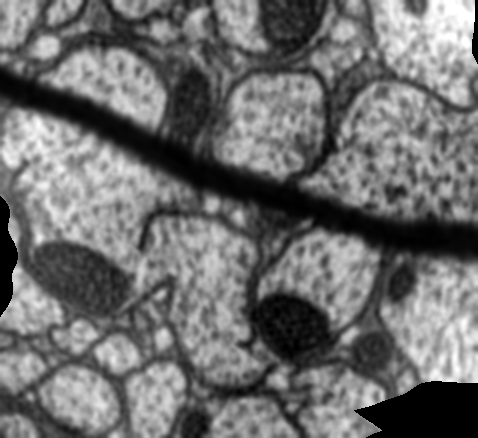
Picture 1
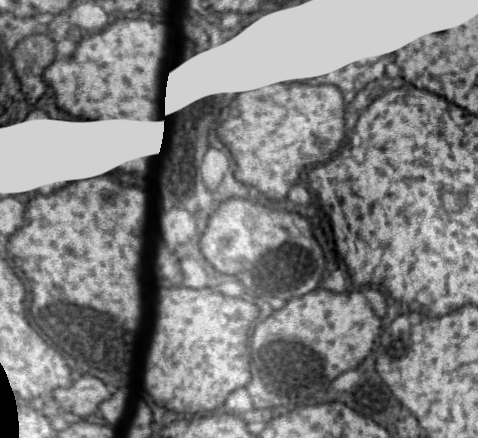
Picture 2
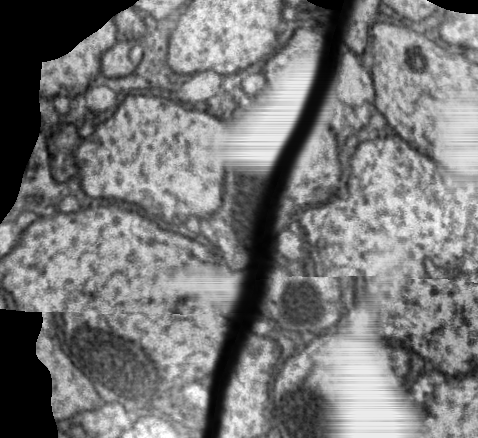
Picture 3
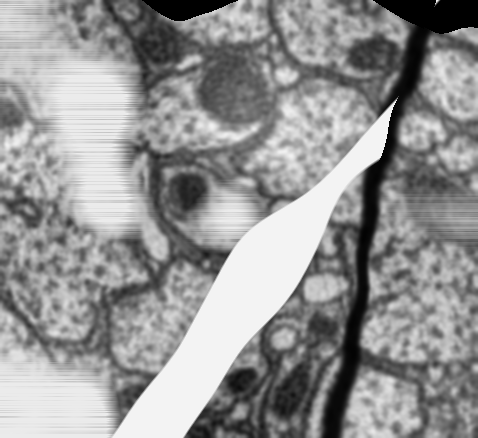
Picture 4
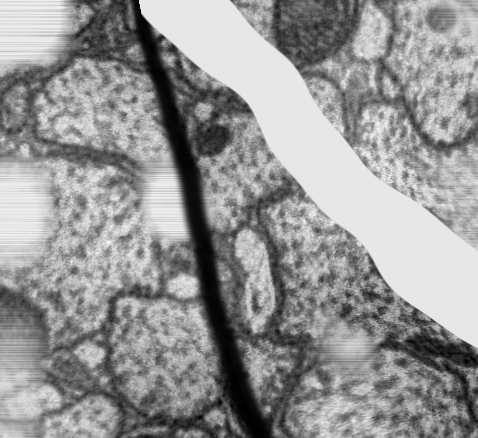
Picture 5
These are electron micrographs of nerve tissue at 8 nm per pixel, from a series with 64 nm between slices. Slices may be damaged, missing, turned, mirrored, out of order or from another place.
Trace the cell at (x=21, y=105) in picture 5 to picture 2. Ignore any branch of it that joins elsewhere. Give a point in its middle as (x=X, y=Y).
(x=34, y=54)

